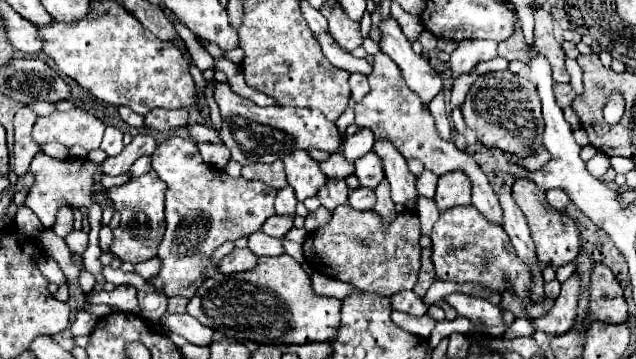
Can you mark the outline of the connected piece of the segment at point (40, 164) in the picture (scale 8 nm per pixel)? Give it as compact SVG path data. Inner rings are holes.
M40 153L40 155L36 155L32 159L30 171L34 175L34 185L28 191L28 197L26 197L24 205L38 215L38 219L42 221L42 225L46 229L50 229L54 225L56 211L60 207L64 207L64 205L76 207L76 209L90 207L92 205L92 199L96 199L102 207L108 205L108 199L102 197L96 191L96 183L94 183L96 163L92 163L88 159L64 159L64 161L58 161L58 159L52 159L52 157Z

